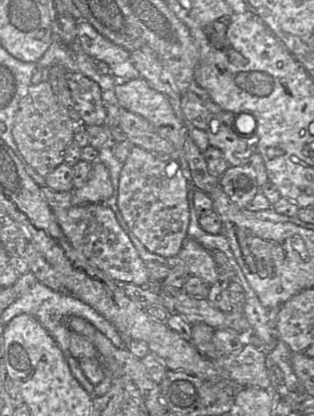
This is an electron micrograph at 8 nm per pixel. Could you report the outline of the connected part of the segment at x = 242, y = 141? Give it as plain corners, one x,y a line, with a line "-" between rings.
222,110
209,120
206,133
210,146
219,149
230,166
243,166
249,164
256,151
252,137
242,137
233,131
234,116

